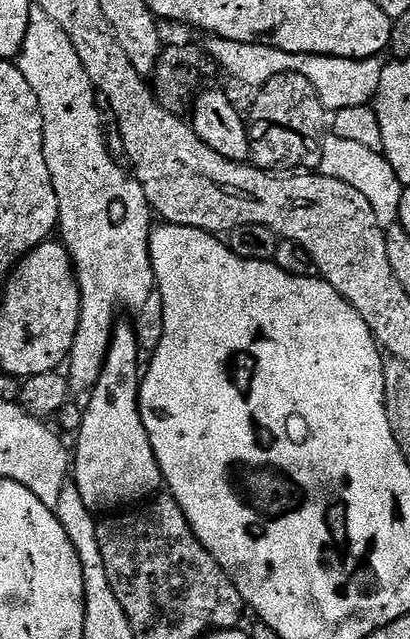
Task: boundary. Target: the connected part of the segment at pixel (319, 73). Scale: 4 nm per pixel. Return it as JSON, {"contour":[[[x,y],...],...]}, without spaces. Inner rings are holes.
{"contour":[[[211,37],[206,40],[205,50],[212,64],[219,67],[227,75],[232,75],[239,83],[247,87],[258,89],[264,87],[273,77],[285,73],[297,73],[317,89],[319,99],[324,108],[338,109],[341,107],[366,107],[374,100],[381,84],[381,73],[384,60],[376,57],[373,59],[342,59],[332,55],[298,55],[297,53],[285,53],[276,47],[269,45],[257,45],[256,43],[242,43]]]}

